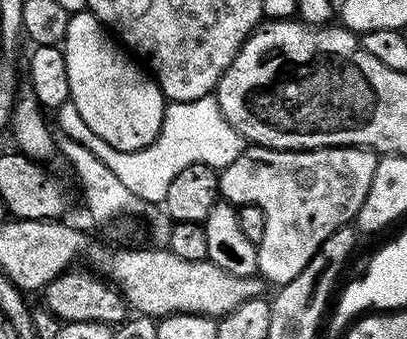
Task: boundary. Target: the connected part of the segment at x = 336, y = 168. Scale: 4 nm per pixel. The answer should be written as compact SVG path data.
M249 145L242 149L239 157L235 157L235 161L231 161L231 165L220 168L220 198L224 202L232 203L237 207L251 205L252 203L259 205L267 217L267 230L263 233L263 241L257 244L257 270L262 280L268 281L270 279L273 285L280 285L291 281L300 273L301 268L307 265L307 261L315 255L319 249L319 245L323 245L323 241L327 241L327 237L331 237L331 233L335 233L335 229L352 224L356 220L360 206L363 205L364 198L367 197L367 191L371 186L371 179L375 174L378 158L378 152L370 151L368 147L317 147L314 151L280 151L279 149L271 149L270 147Z

